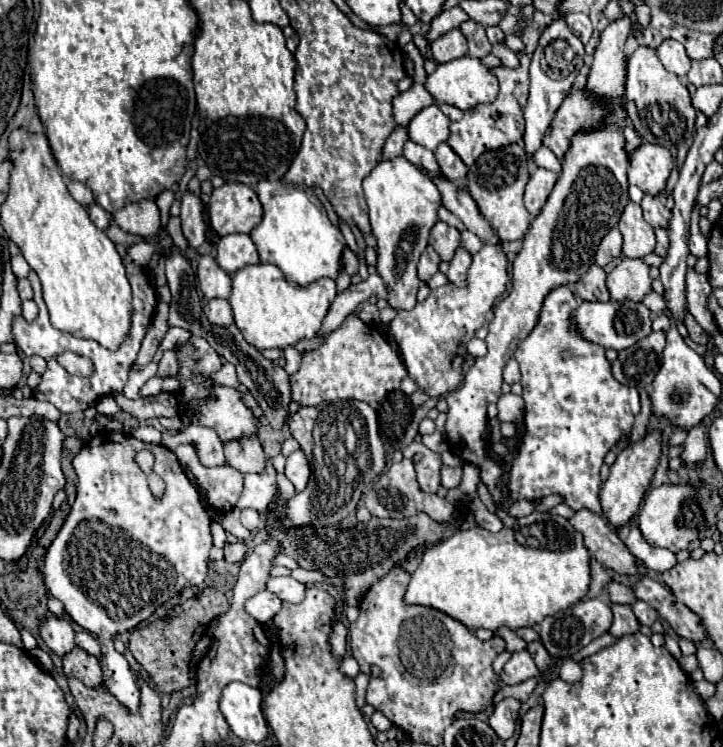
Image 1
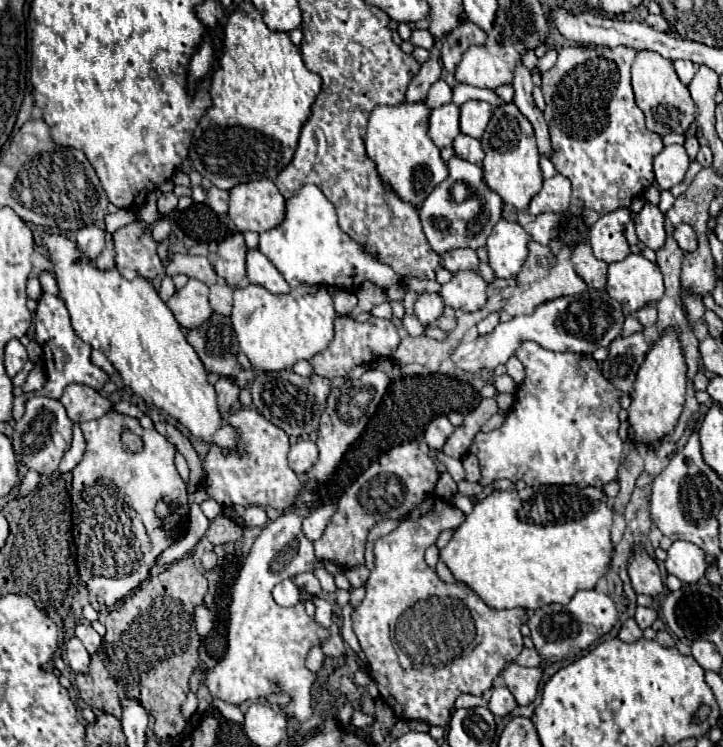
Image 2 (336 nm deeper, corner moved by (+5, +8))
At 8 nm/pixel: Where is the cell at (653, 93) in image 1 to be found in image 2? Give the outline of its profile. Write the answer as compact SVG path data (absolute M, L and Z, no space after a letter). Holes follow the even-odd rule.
M640 51L632 63L632 89L636 105L646 115L646 127L660 137L668 133L684 133L696 119L696 105L688 93L688 87L678 79L672 61L654 51Z

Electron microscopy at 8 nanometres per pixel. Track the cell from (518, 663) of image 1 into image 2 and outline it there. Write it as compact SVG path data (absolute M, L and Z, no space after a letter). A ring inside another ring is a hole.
M510 663L504 671L502 677L506 681L506 687L512 691L516 697L518 705L530 705L536 699L538 685L542 679L542 671L536 667L520 667L516 663Z

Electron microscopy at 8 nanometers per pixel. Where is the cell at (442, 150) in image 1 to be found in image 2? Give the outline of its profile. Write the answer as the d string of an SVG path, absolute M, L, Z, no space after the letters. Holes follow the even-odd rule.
M460 133L456 139L454 139L454 151L460 159L466 159L470 163L482 163L484 159L484 151L482 151L482 145L480 145L480 139L474 139L470 135L464 135Z

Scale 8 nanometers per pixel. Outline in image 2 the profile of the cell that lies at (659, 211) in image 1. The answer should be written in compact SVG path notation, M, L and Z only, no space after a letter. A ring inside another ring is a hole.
M682 223L680 227L674 229L674 239L678 241L678 245L680 245L686 253L696 251L696 247L698 247L696 233L694 233L694 229L692 229L690 225L686 225L686 223Z

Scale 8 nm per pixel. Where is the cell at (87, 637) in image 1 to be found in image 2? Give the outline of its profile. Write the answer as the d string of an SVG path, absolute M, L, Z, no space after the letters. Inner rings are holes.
M76 625L76 637L84 643L88 653L96 653L102 645L102 637L90 625Z

